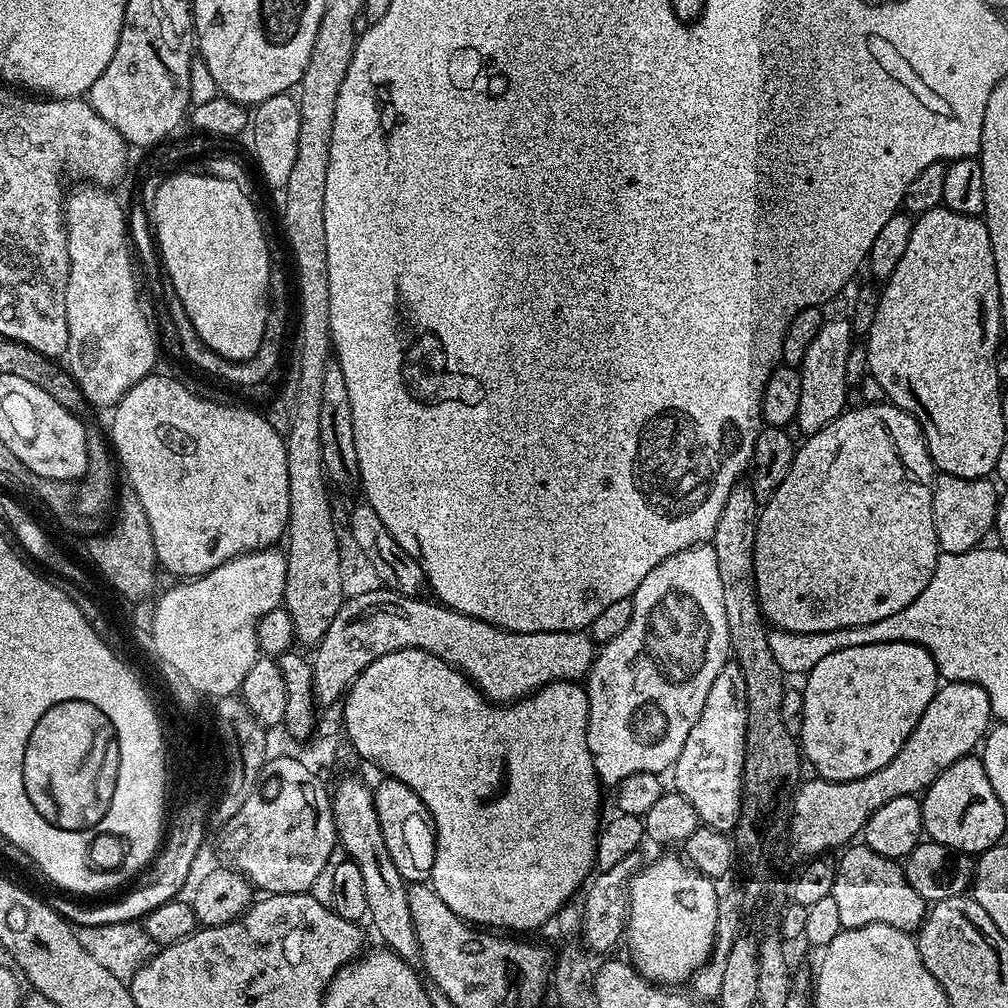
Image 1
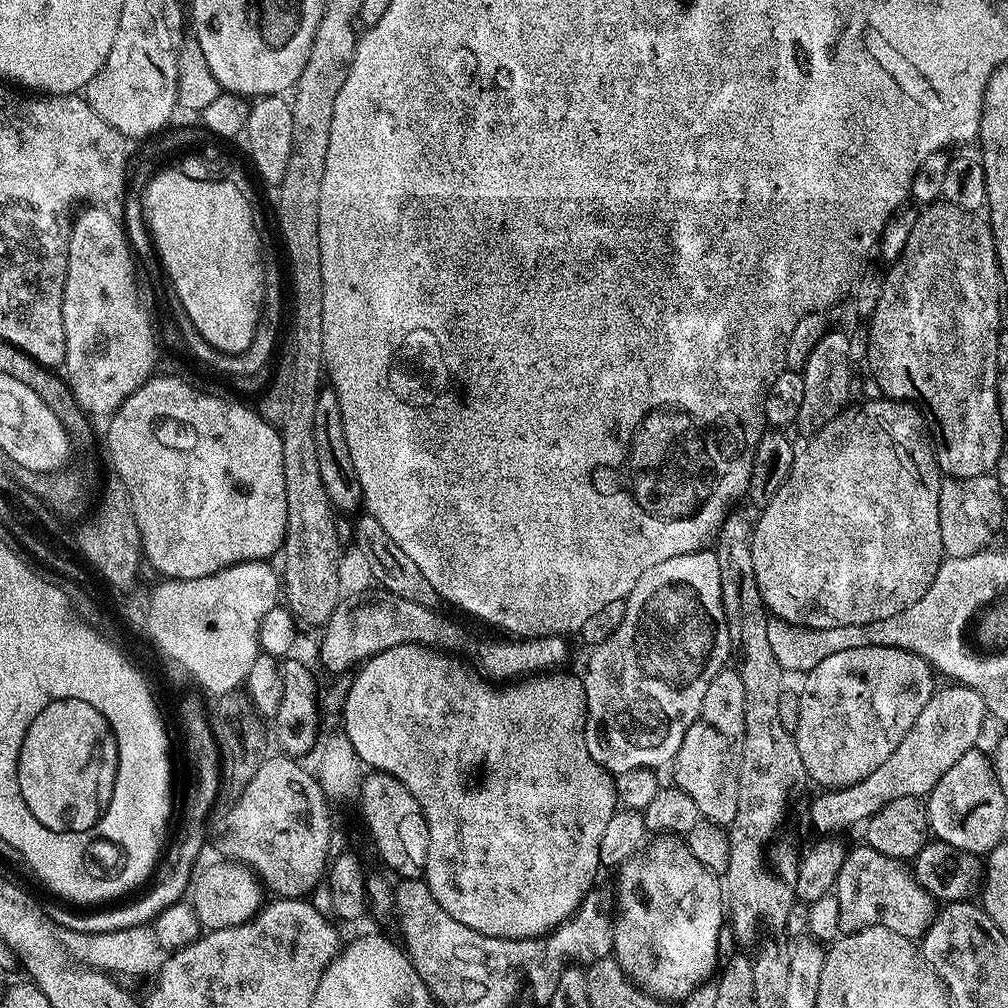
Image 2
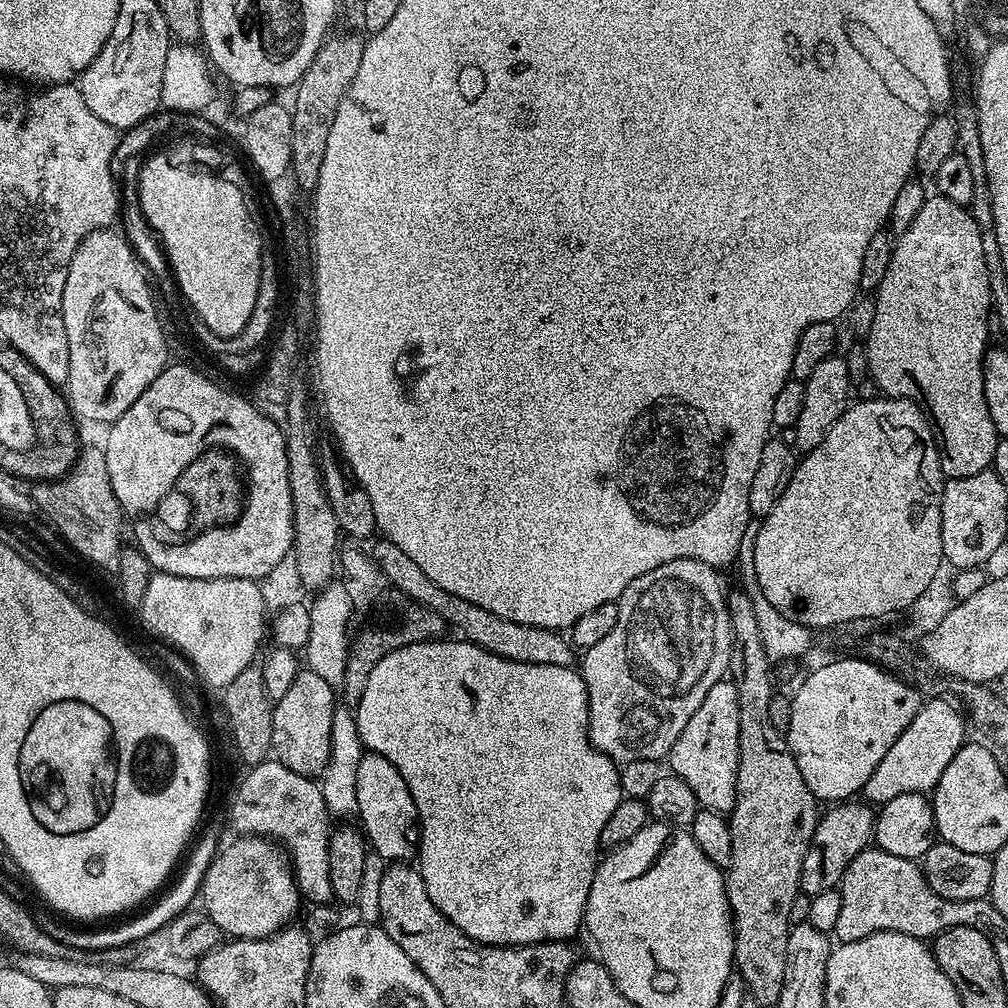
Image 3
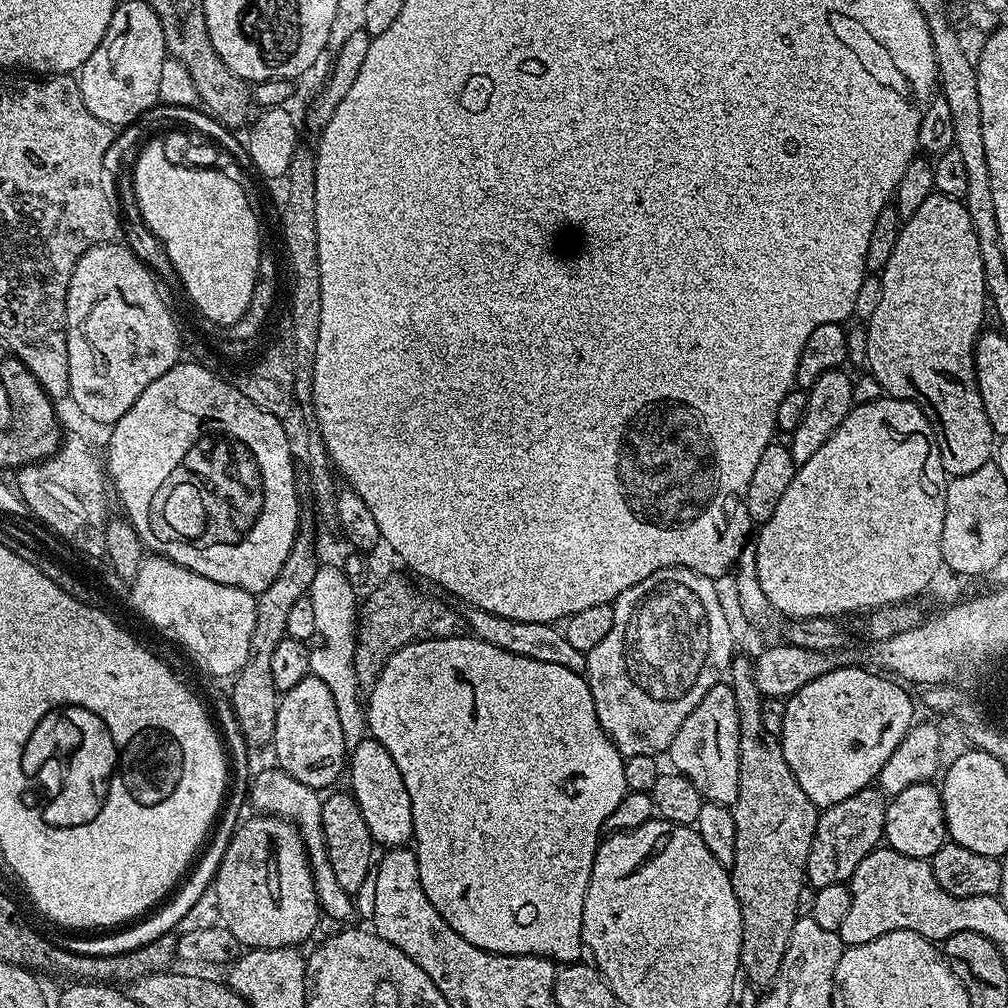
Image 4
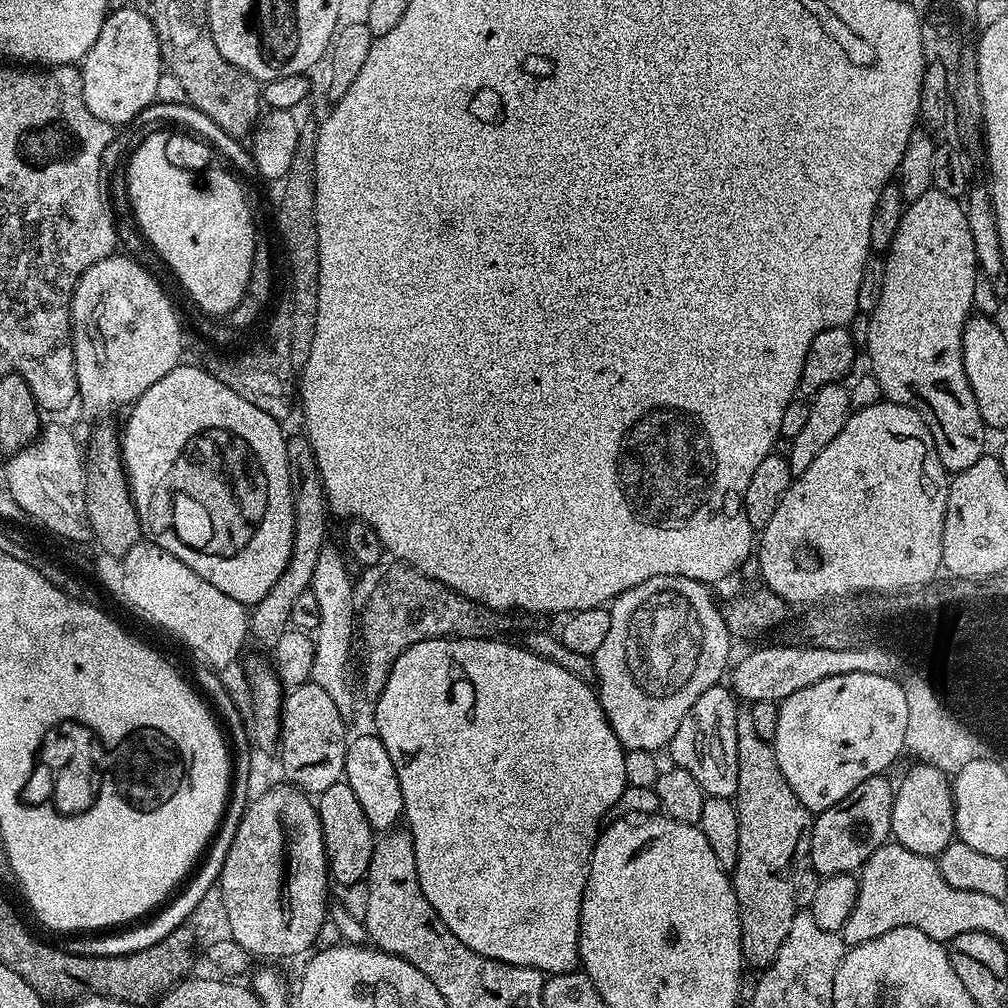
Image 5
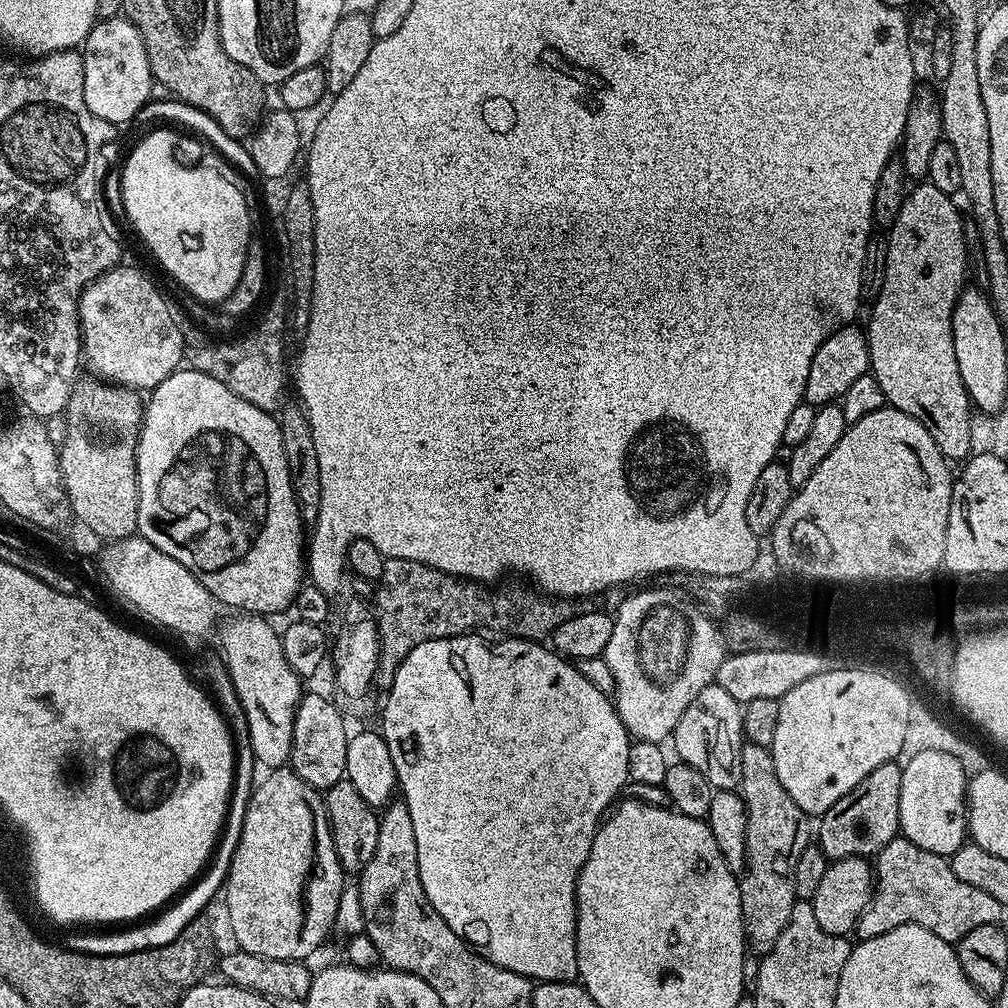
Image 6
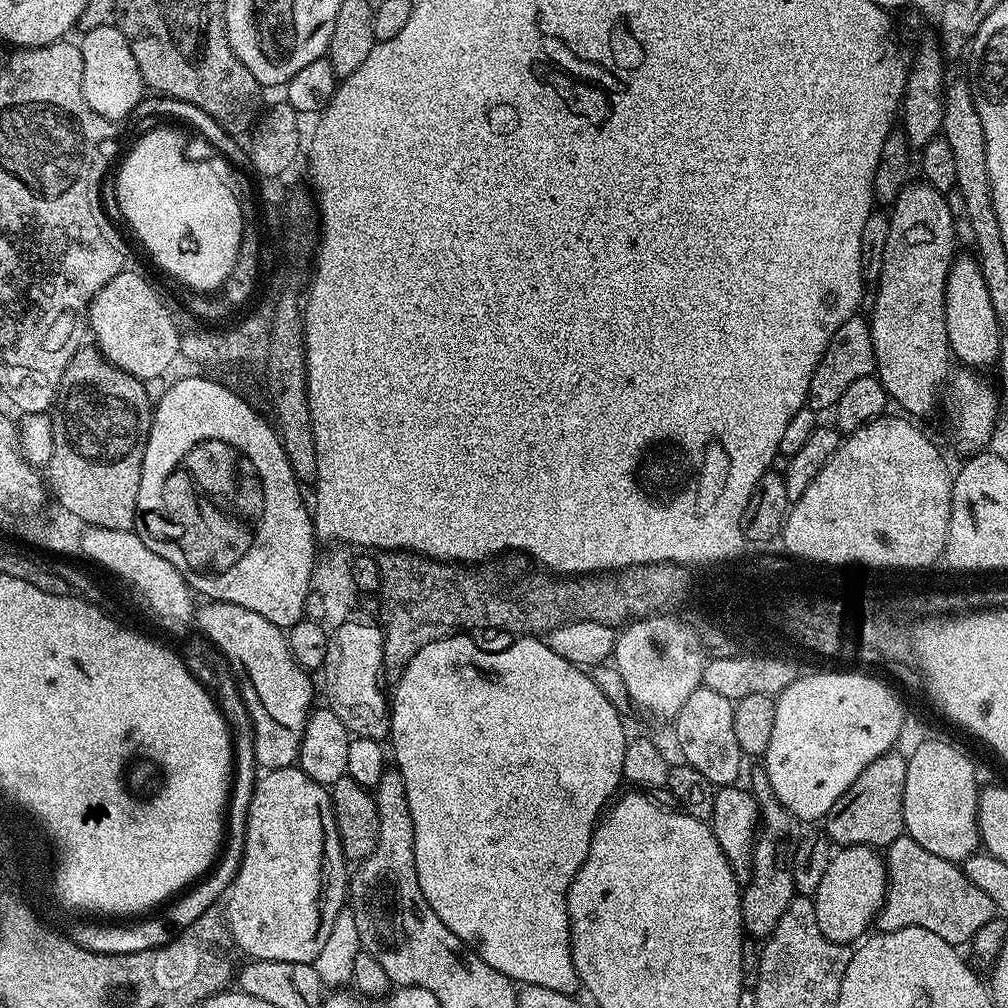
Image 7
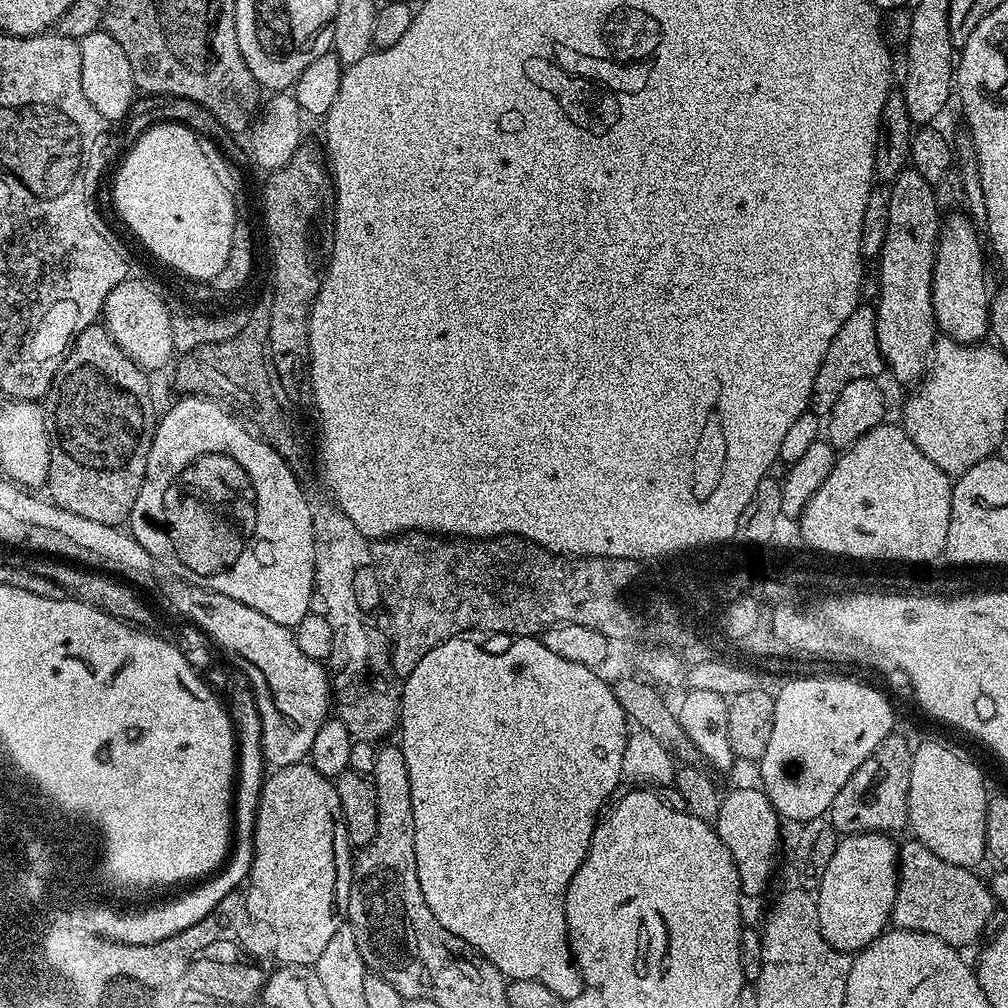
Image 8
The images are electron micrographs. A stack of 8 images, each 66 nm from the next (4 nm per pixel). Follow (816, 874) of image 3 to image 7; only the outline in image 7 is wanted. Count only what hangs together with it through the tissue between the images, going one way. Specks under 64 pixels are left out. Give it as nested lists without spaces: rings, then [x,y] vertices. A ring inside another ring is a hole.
[[[893,750],[874,758],[858,778],[830,806],[822,821],[823,831],[827,832],[833,845],[853,848],[866,846],[877,850],[887,849],[898,837],[905,835],[904,830],[904,791],[906,790],[907,759]]]

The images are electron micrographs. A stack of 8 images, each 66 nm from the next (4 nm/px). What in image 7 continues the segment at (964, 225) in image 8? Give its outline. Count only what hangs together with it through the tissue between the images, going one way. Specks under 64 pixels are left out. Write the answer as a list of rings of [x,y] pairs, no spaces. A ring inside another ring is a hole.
[[[960,254],[953,259],[952,268],[946,278],[946,334],[948,346],[953,357],[961,360],[968,370],[990,369],[999,358],[1002,327],[995,316],[994,307],[990,304],[989,291],[983,281],[980,262],[975,255]]]

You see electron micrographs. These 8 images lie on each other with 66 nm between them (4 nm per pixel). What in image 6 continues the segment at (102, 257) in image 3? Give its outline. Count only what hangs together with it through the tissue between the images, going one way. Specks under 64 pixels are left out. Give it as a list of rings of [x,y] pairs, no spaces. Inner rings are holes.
[[[117,266],[102,273],[93,284],[87,284],[80,293],[82,356],[93,377],[121,388],[151,390],[157,388],[171,372],[180,368],[176,363],[178,342],[173,337],[175,329],[168,317],[172,308],[169,302],[164,301],[163,294],[152,285],[150,277],[143,276],[136,268],[124,267]]]

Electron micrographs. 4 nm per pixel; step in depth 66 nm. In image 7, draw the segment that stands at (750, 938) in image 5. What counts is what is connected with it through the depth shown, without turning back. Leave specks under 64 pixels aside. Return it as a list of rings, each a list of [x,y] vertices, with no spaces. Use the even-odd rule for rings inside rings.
[[[756,770],[753,774],[750,791],[759,801],[760,823],[756,844],[752,847],[752,875],[743,885],[740,905],[745,933],[752,938],[767,938],[774,930],[774,926],[778,926],[778,918],[786,914],[786,906],[790,906],[792,897],[797,895],[792,867],[796,841],[801,835],[802,824],[790,810],[786,810],[786,806],[776,801],[768,776],[763,770]]]

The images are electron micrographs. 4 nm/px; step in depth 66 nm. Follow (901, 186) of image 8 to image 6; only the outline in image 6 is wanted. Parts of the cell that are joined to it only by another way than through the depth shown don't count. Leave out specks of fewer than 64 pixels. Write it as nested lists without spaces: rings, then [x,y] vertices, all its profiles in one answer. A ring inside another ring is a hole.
[[[927,182],[920,184],[911,189],[908,195],[904,197],[902,202],[902,210],[898,210],[898,218],[887,229],[886,239],[888,249],[886,250],[886,274],[885,282],[882,285],[880,295],[871,301],[872,317],[866,323],[866,335],[868,338],[868,362],[870,365],[870,374],[878,382],[878,386],[882,386],[882,394],[885,401],[891,407],[902,410],[906,414],[910,414],[914,418],[918,418],[918,422],[922,422],[922,426],[926,426],[926,430],[930,430],[930,434],[934,438],[934,442],[938,446],[938,450],[943,454],[944,459],[949,462],[963,462],[970,455],[970,436],[971,422],[974,417],[974,405],[968,398],[968,391],[962,382],[962,374],[958,374],[958,358],[954,358],[954,330],[952,329],[952,319],[954,318],[954,308],[958,302],[961,292],[966,287],[964,275],[969,275],[970,269],[967,266],[967,244],[963,240],[963,230],[966,220],[960,217],[960,212],[956,209],[956,204],[951,195],[942,190],[938,190],[938,186]]]

